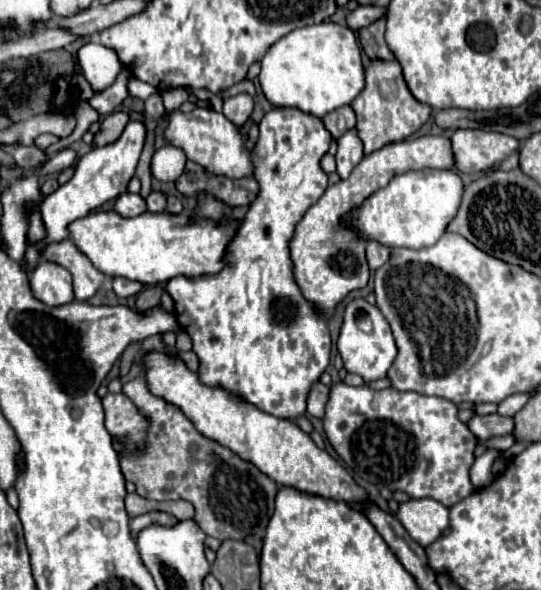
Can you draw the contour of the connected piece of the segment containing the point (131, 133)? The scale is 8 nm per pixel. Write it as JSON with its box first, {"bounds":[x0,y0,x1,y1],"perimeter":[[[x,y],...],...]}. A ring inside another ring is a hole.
{"bounds":[40,122,146,242],"perimeter":[[[128,122],[128,126],[124,128],[122,136],[108,146],[102,148],[92,148],[88,154],[84,154],[78,164],[76,164],[76,172],[72,176],[72,180],[64,186],[60,186],[54,194],[46,196],[40,212],[42,212],[42,220],[46,224],[50,242],[60,242],[62,238],[68,238],[68,224],[86,216],[90,210],[102,206],[108,200],[114,200],[116,196],[120,196],[122,192],[126,192],[130,178],[134,176],[142,146],[144,146],[144,138],[146,138],[146,128],[142,122]]]}

